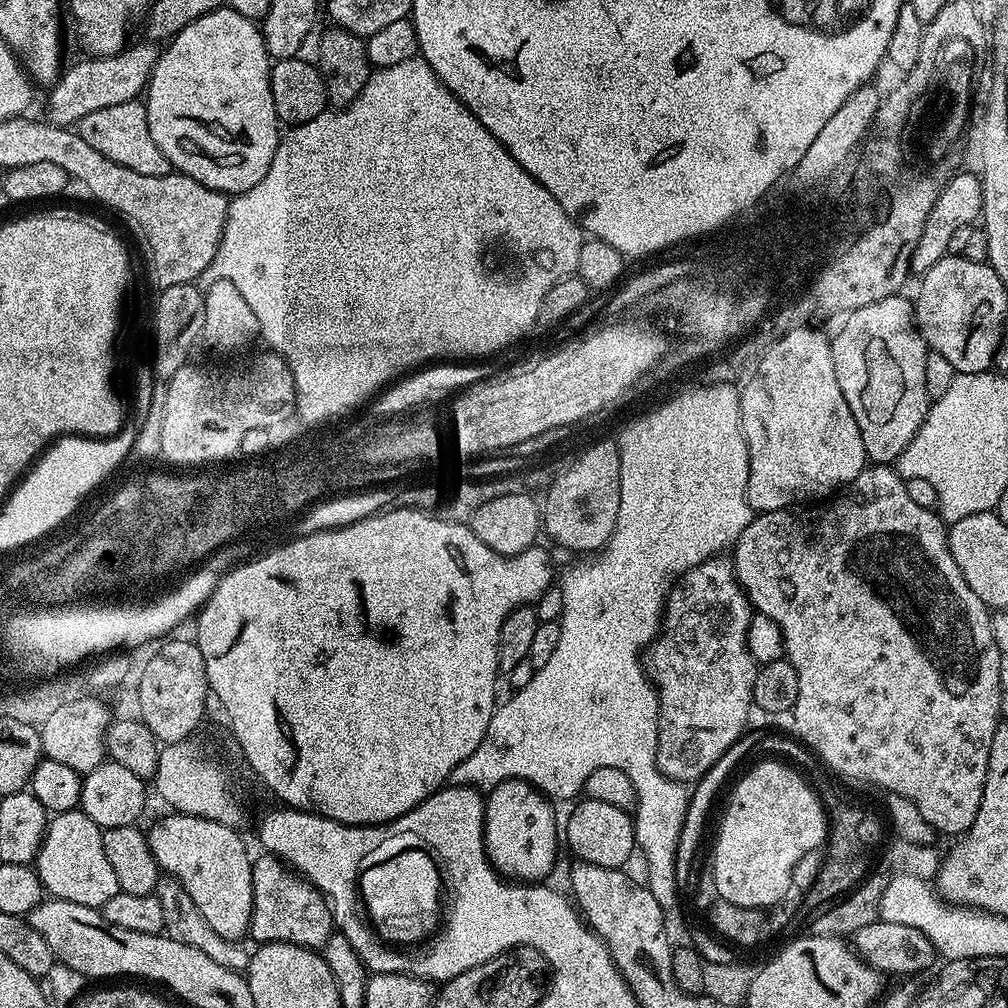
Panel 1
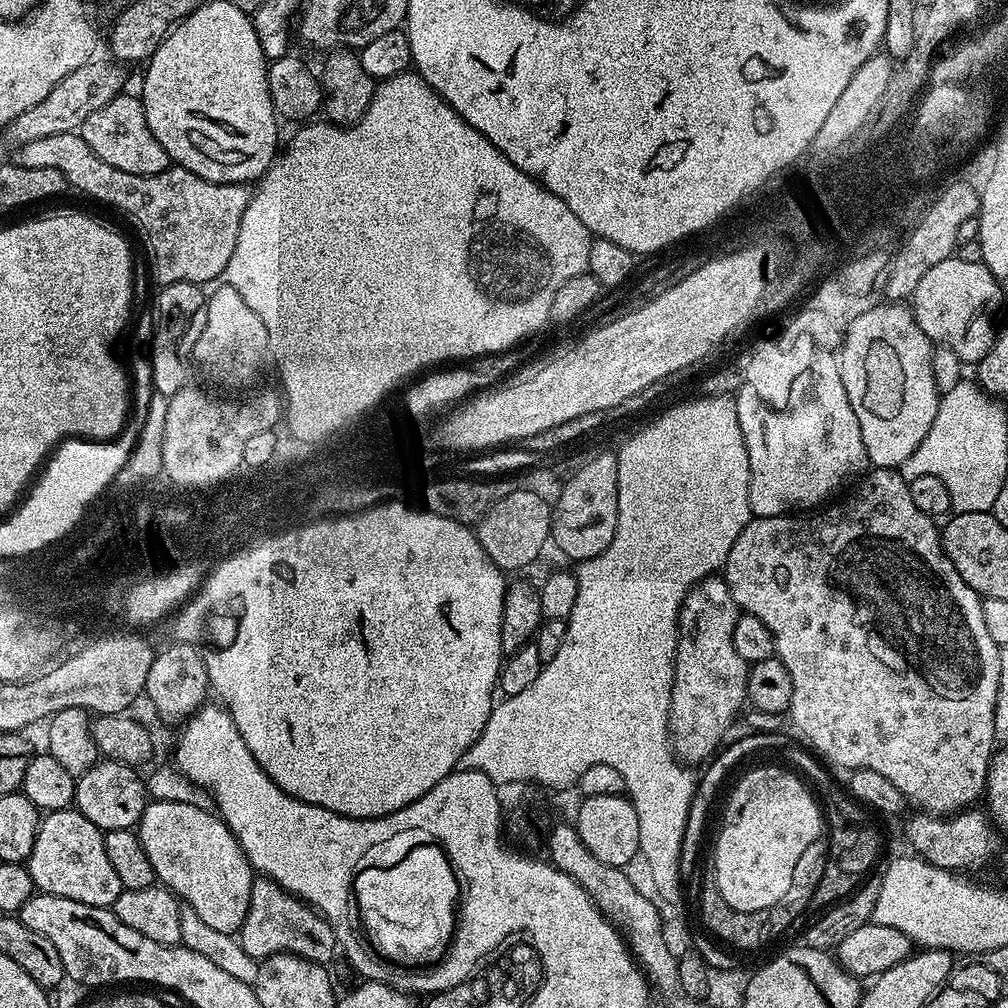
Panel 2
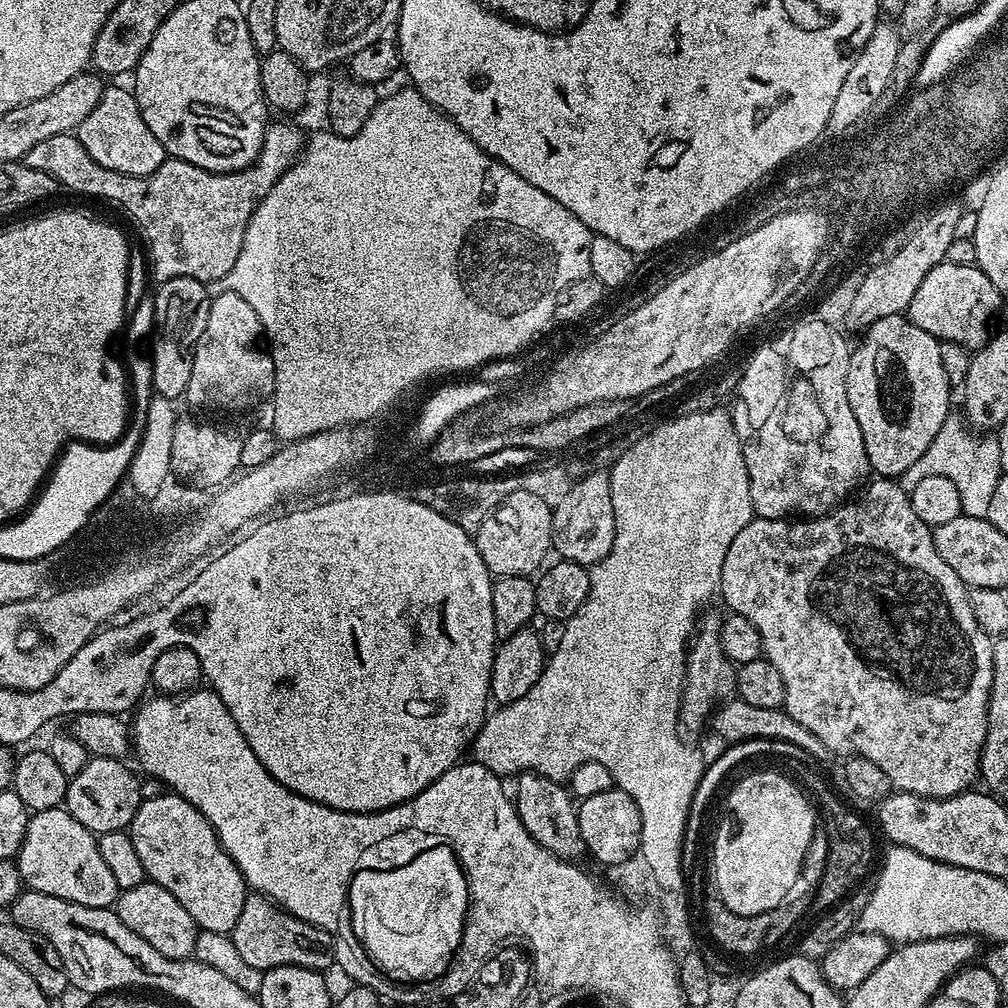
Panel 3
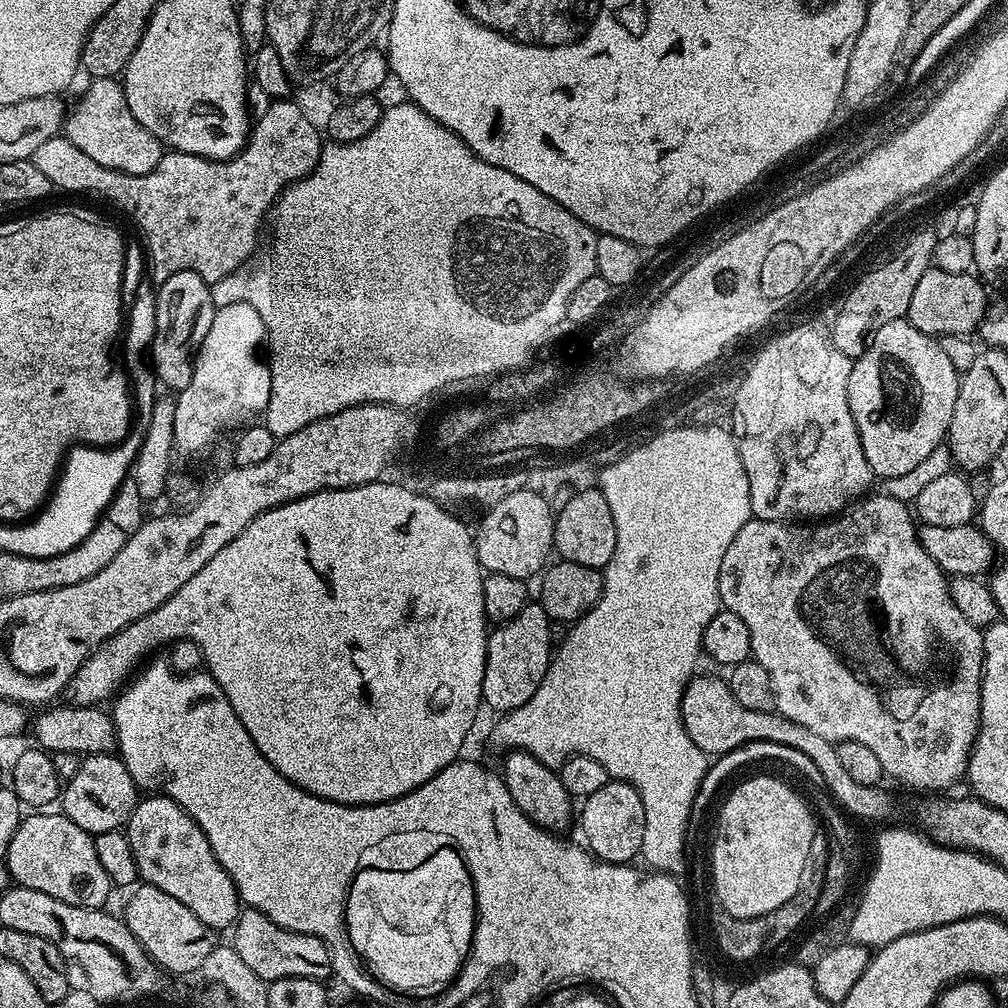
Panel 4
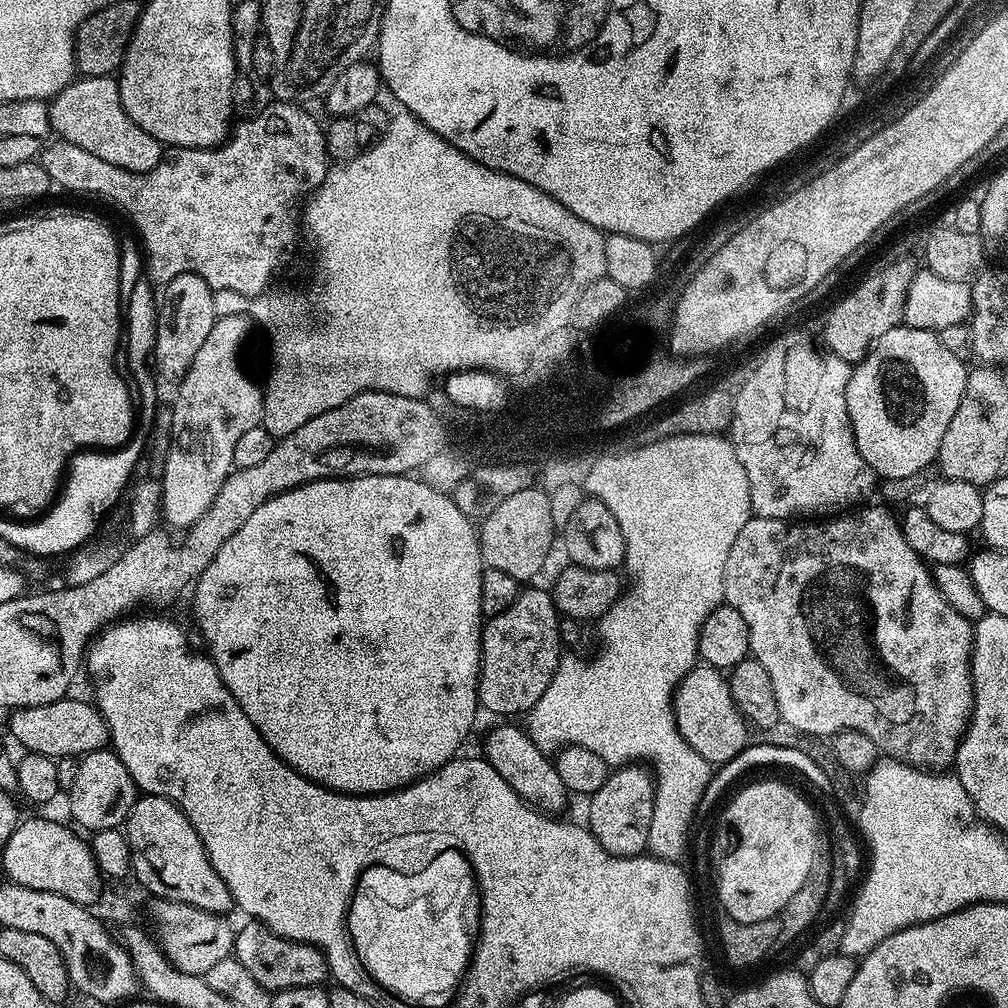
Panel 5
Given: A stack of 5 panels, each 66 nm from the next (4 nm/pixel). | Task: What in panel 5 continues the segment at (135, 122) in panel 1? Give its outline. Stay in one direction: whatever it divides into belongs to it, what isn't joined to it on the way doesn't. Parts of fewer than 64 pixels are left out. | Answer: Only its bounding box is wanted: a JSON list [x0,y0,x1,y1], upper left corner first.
[48,75,162,172]

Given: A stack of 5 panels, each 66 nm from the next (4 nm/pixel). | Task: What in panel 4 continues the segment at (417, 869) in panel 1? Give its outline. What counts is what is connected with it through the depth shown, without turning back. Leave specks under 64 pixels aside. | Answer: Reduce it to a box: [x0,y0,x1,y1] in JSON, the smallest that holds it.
[348,852,476,992]

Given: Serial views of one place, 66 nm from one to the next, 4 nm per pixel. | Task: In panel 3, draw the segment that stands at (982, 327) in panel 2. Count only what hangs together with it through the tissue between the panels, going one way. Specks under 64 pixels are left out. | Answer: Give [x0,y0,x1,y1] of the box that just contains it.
[907,262,1000,350]

